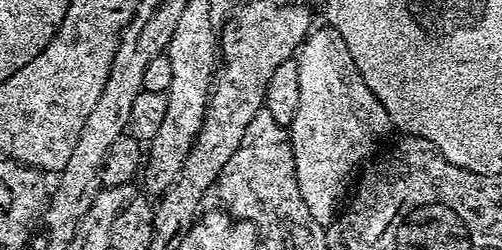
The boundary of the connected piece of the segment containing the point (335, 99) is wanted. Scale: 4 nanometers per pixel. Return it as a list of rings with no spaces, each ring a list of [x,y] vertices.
[[[317,26],[310,31],[296,57],[299,66],[299,114],[295,114],[295,122],[289,125],[288,130],[289,141],[293,144],[299,194],[303,194],[307,210],[311,210],[311,218],[328,226],[337,219],[339,209],[350,191],[349,175],[353,171],[354,175],[378,151],[377,143],[391,132],[391,125],[387,110],[379,98],[375,98],[367,82],[363,82],[355,66],[355,58],[351,58],[351,50],[347,50],[347,42],[343,42],[343,34],[332,26],[324,27]]]

